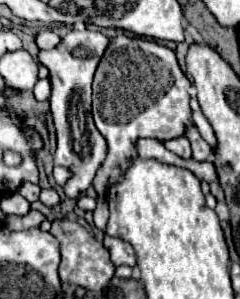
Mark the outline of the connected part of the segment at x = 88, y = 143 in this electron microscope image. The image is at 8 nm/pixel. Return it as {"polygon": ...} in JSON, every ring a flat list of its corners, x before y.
{"polygon":[[72,30,62,38,62,42,52,50,40,50,38,60,50,70,50,82,52,82,52,98,50,98,50,110,58,134,58,148,54,154,56,166,70,168,72,176,64,184,64,194,68,198,78,198,88,190,88,186,94,180,94,174,98,166,104,162,108,148,102,134,96,130,92,112,90,112,90,86,92,76,96,72,96,66,108,48,110,40,102,32,76,32]]}

